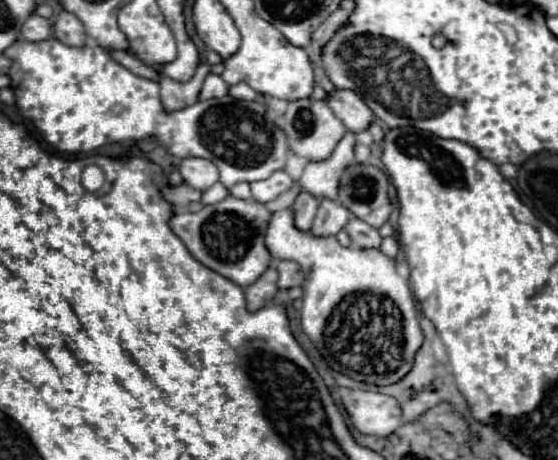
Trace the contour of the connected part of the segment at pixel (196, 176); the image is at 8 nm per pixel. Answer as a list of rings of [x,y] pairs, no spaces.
[[[197,157],[183,159],[179,173],[183,175],[189,187],[199,191],[209,189],[213,183],[219,181],[219,171],[215,163],[209,163],[209,159],[197,159]]]

